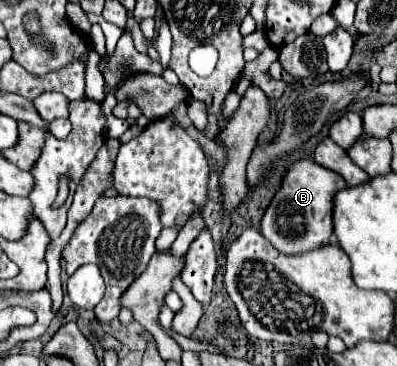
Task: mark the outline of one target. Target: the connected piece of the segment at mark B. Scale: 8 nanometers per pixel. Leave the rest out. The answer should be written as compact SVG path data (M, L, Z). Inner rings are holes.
M298 159L288 165L280 189L272 197L268 209L262 217L262 235L282 253L304 253L308 249L330 243L332 239L332 197L336 191L344 189L346 181L318 165L312 159Z

